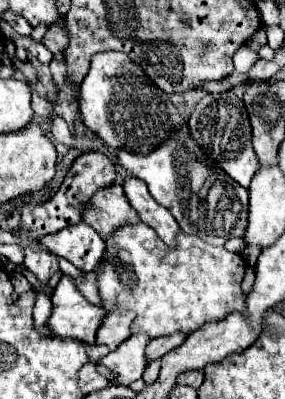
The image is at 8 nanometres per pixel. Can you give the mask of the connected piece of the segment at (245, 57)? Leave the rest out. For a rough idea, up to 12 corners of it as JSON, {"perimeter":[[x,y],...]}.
{"perimeter":[[242,46],[233,57],[235,71],[248,72],[257,52]]}

